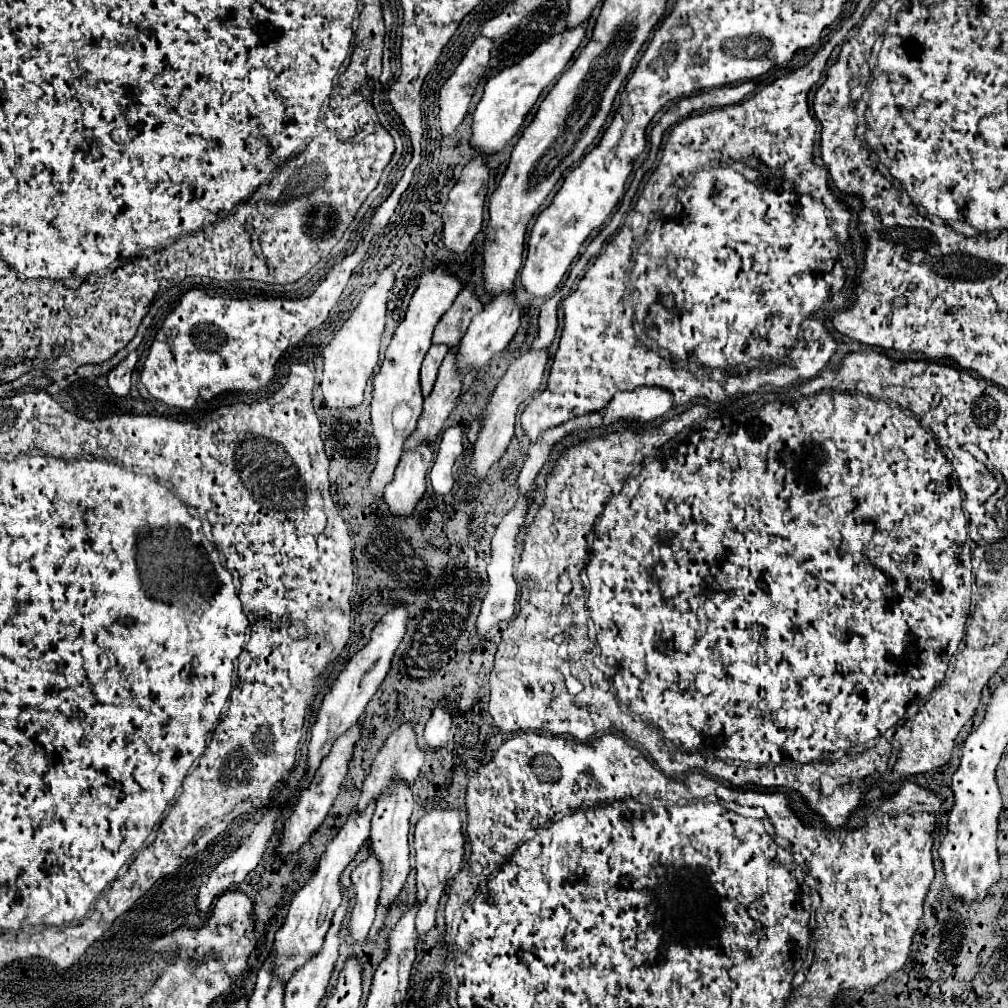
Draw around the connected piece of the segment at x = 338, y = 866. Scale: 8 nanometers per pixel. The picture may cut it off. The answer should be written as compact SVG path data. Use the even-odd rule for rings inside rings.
M369 802L365 810L359 810L359 808L351 810L347 822L337 830L333 840L327 844L323 856L317 862L317 868L315 868L313 876L293 896L287 918L285 918L283 926L275 932L275 952L277 952L277 956L275 956L275 974L281 980L287 982L293 976L293 970L303 966L311 958L311 954L315 954L323 946L325 930L329 930L333 910L341 904L341 898L343 898L343 888L341 888L339 876L353 862L353 858L355 858L357 850L361 848L361 844L369 838L373 810L375 810L375 802Z

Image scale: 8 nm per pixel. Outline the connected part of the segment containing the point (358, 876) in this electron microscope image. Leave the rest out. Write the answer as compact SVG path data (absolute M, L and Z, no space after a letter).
M367 840L367 858L361 860L351 874L353 882L353 914L351 914L351 924L349 924L349 934L357 942L367 940L367 932L375 920L375 908L379 902L379 892L381 892L381 872L383 866L379 858L373 852L371 840Z

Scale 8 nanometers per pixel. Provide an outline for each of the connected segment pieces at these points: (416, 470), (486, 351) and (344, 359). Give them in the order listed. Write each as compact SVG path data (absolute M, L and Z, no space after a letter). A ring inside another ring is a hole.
M421 444L415 450L403 450L393 480L385 486L385 502L395 514L411 514L417 500L425 494L427 472L433 466L433 448Z
M501 292L497 296L491 296L489 302L483 306L483 310L471 320L465 336L459 344L459 366L471 366L475 370L481 370L495 354L499 354L515 336L519 328L521 318L521 306L515 300L515 292Z
M395 260L391 266L383 268L375 280L375 284L363 294L359 306L353 310L349 320L341 326L335 338L323 350L323 394L325 404L335 410L347 410L359 406L363 402L363 390L379 362L379 342L385 328L385 312L387 312L387 296L393 288L395 274L401 268L401 260Z

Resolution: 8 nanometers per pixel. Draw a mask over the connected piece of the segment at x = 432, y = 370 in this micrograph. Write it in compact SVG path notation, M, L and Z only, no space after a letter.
M433 344L433 346L429 348L429 352L425 354L425 360L423 360L423 366L421 366L423 396L427 396L429 390L433 388L435 378L437 378L437 370L439 370L439 364L441 364L441 360L445 358L447 352L449 352L449 346L447 346L447 344Z

